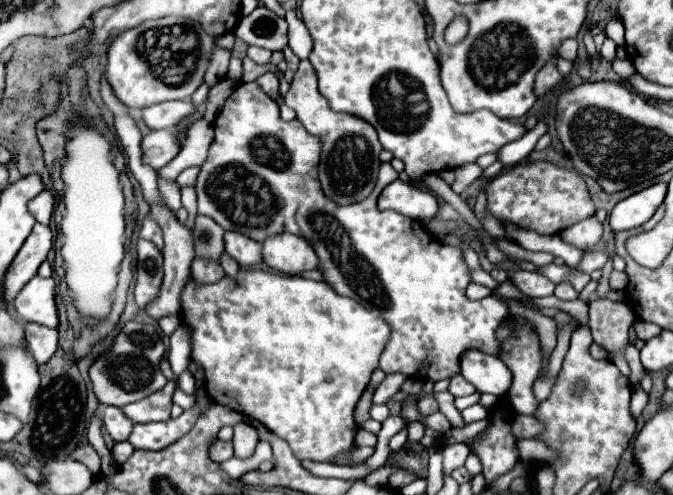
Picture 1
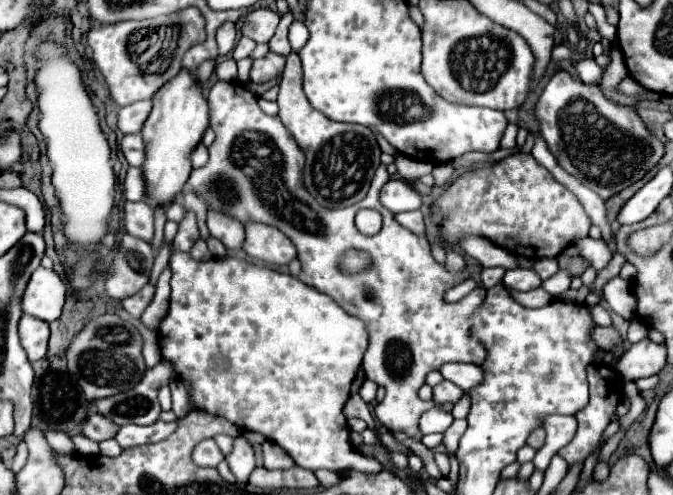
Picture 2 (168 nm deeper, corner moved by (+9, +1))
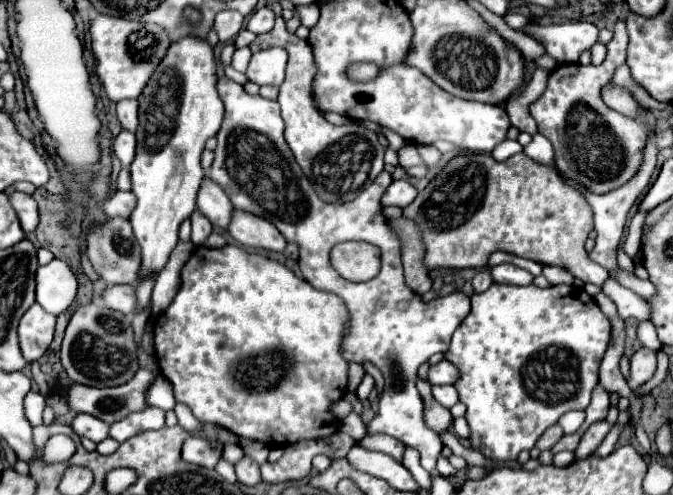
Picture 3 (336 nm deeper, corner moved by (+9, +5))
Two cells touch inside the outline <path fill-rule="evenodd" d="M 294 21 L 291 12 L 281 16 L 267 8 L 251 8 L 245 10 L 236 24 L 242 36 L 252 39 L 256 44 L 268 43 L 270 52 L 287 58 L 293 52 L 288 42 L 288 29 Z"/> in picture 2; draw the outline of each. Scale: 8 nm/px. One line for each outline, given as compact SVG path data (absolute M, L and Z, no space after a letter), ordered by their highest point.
M251 8L245 10L243 17L236 24L242 36L252 39L256 44L267 44L274 36L280 19L281 15L276 11Z
M291 12L284 13L284 15L281 16L278 28L276 28L274 36L268 43L270 46L270 52L276 53L284 58L287 58L288 54L293 52L290 42L288 42L288 29L294 21Z

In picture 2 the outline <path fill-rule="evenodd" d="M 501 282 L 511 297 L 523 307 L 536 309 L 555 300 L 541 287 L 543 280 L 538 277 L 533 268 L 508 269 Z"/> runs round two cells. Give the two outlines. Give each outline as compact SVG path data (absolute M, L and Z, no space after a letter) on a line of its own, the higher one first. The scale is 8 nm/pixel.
M513 268L506 271L501 282L505 288L514 289L518 292L528 292L531 289L541 287L543 280L538 277L533 268Z
M543 287L538 289L531 289L528 292L518 292L514 289L506 288L508 293L518 303L522 304L523 307L536 309L548 305L551 301L555 300L550 293L548 293Z

